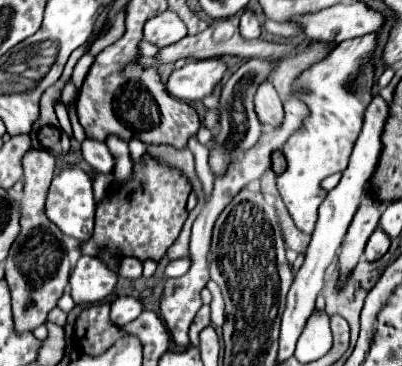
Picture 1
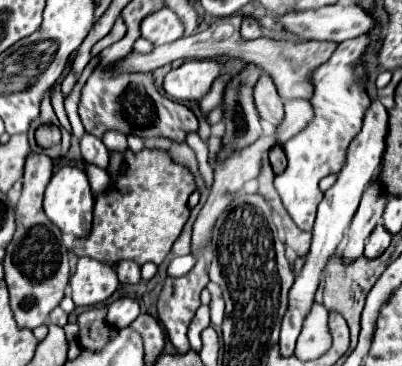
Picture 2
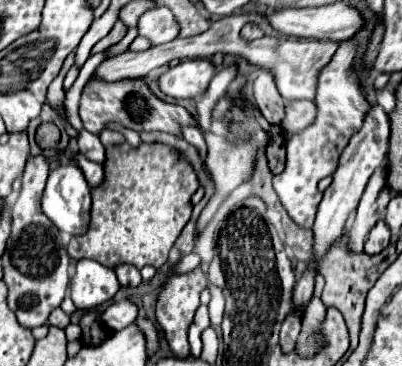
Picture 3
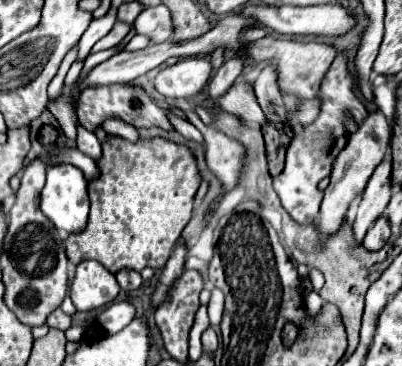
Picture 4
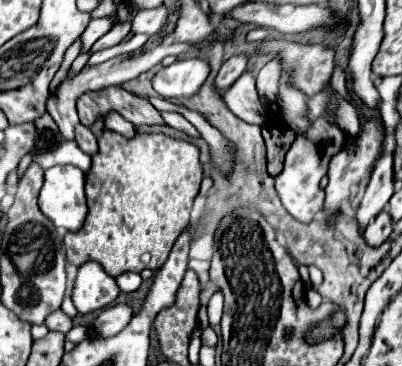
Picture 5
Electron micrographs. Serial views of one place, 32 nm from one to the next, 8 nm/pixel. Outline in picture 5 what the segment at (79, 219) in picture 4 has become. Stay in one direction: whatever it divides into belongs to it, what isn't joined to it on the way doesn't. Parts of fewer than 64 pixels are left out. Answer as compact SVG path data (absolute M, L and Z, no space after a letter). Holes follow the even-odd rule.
M52 166L46 170L38 204L40 204L40 210L44 212L44 216L48 216L56 228L64 228L68 232L78 232L84 226L84 220L88 216L84 186L86 186L84 172L76 166Z

